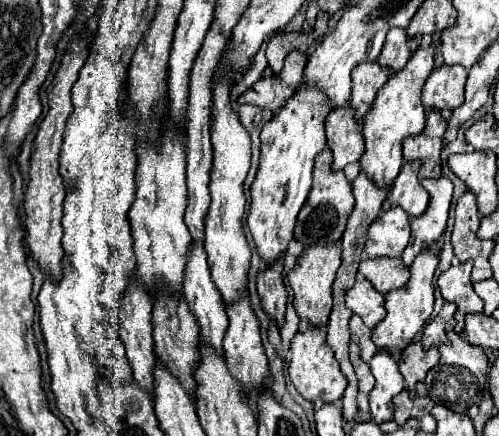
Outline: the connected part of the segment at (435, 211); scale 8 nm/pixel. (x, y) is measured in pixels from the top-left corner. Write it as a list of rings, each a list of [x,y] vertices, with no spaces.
[[[448,177],[424,179],[422,185],[428,191],[430,200],[426,213],[422,213],[422,217],[414,217],[410,223],[412,239],[402,253],[402,261],[406,265],[412,265],[414,257],[420,251],[432,247],[438,241],[448,219],[448,209],[450,209],[450,199],[452,199],[452,181]]]

